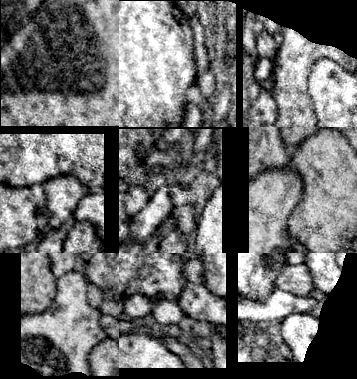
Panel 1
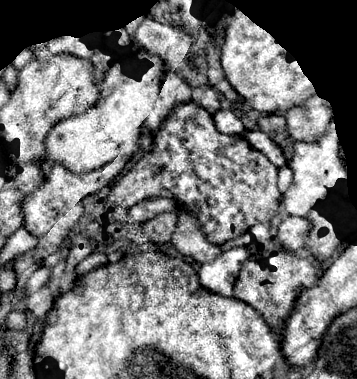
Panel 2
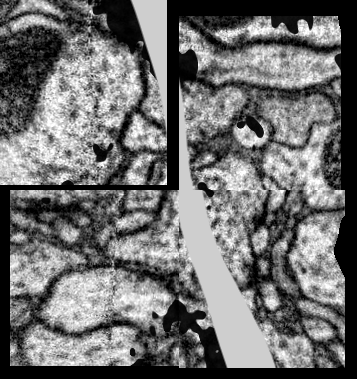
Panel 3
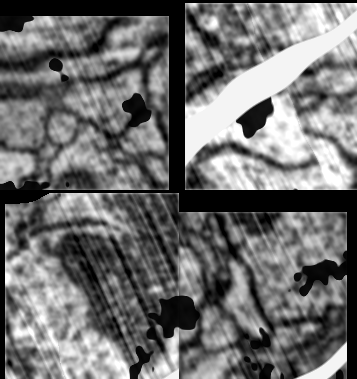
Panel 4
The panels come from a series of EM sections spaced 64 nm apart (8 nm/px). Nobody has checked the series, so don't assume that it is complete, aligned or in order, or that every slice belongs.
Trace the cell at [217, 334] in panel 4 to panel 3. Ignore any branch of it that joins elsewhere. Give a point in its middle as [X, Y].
[322, 332]

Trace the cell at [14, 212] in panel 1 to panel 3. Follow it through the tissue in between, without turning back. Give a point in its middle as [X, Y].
[197, 114]

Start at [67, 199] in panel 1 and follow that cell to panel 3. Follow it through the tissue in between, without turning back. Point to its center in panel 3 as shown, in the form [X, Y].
[141, 134]

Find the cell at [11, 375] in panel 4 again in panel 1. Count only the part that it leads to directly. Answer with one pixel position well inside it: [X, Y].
[136, 199]

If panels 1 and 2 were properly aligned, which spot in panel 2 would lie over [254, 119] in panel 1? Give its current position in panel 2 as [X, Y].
[54, 214]

